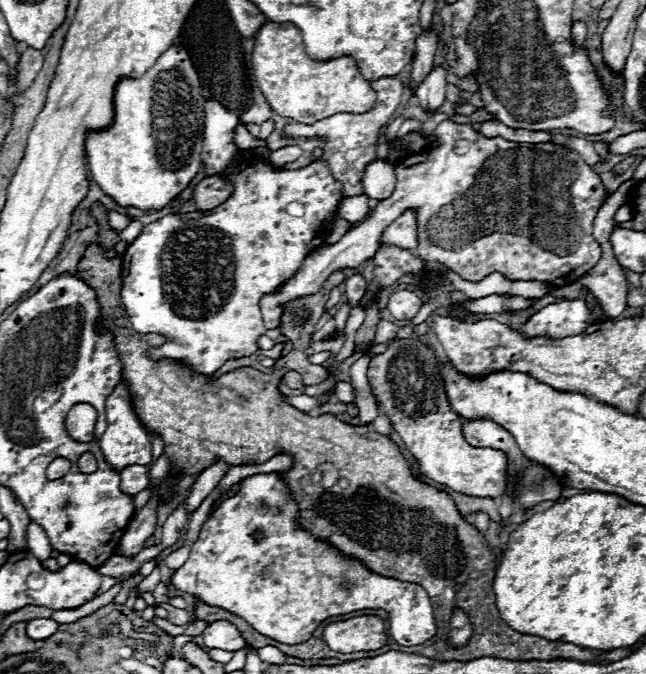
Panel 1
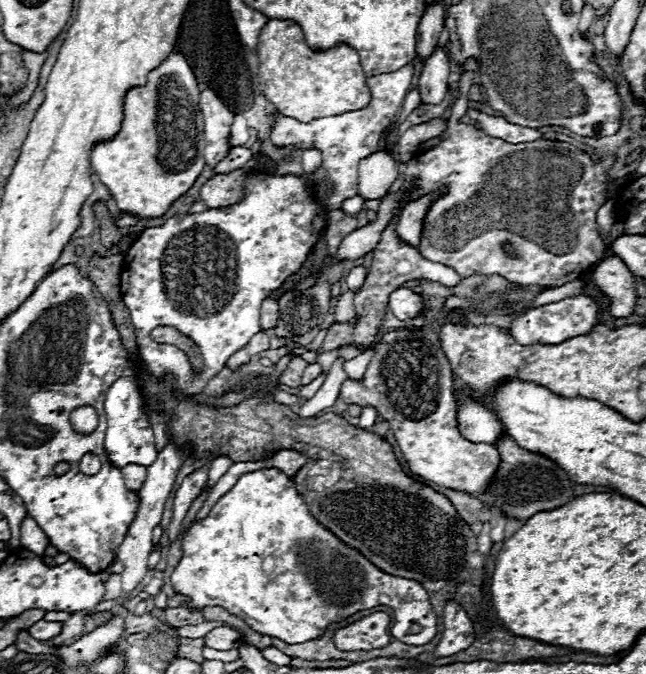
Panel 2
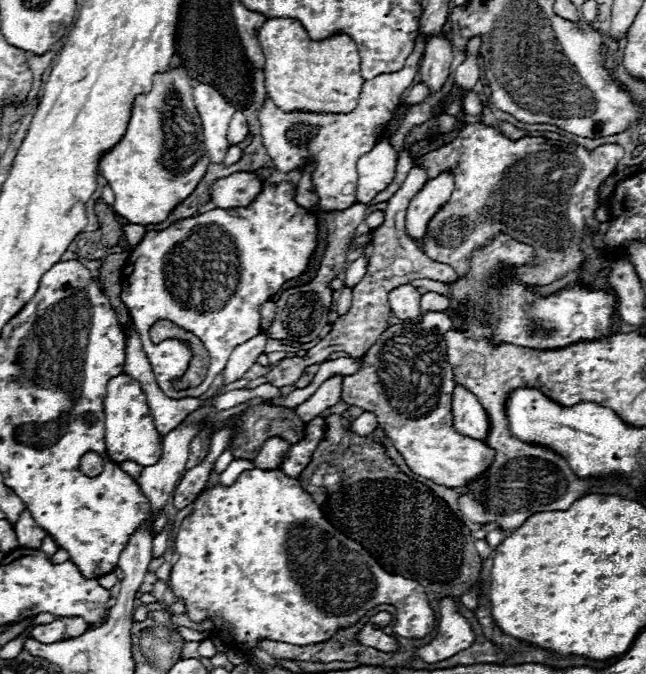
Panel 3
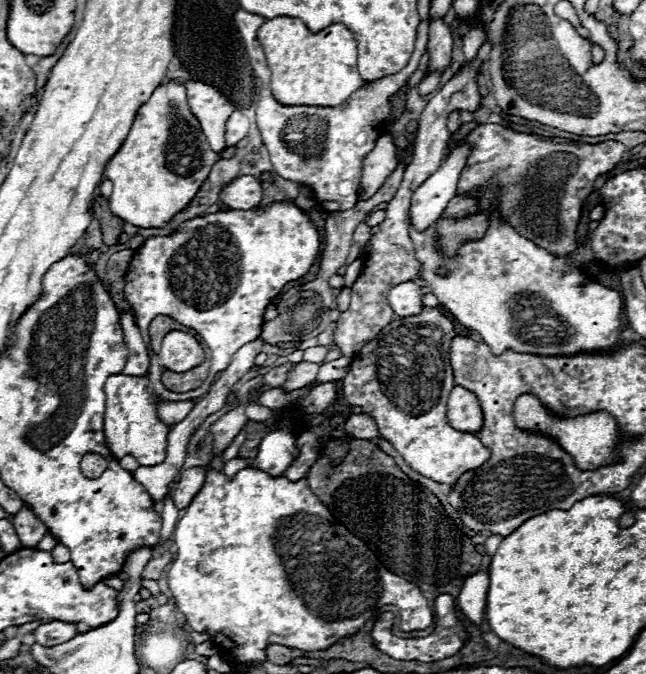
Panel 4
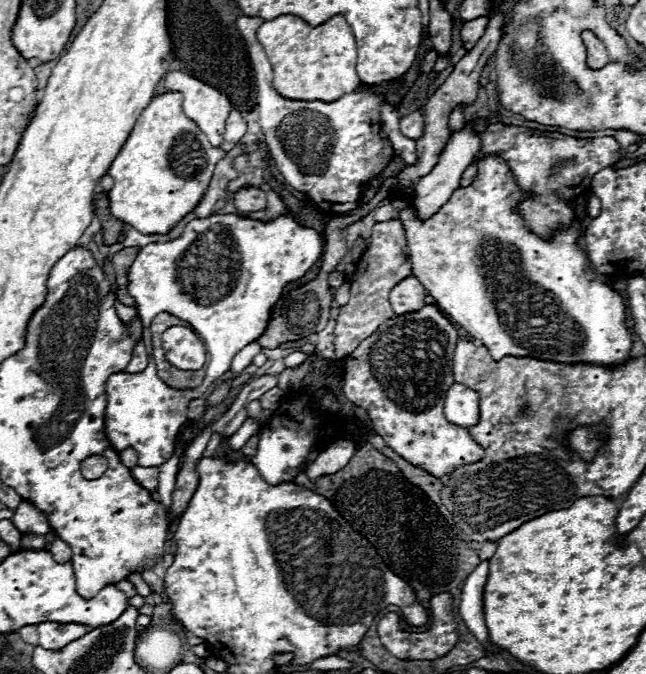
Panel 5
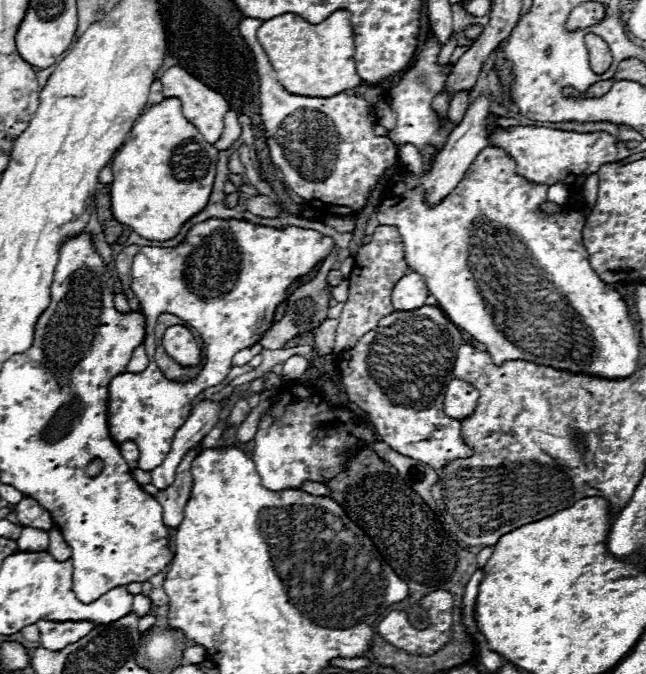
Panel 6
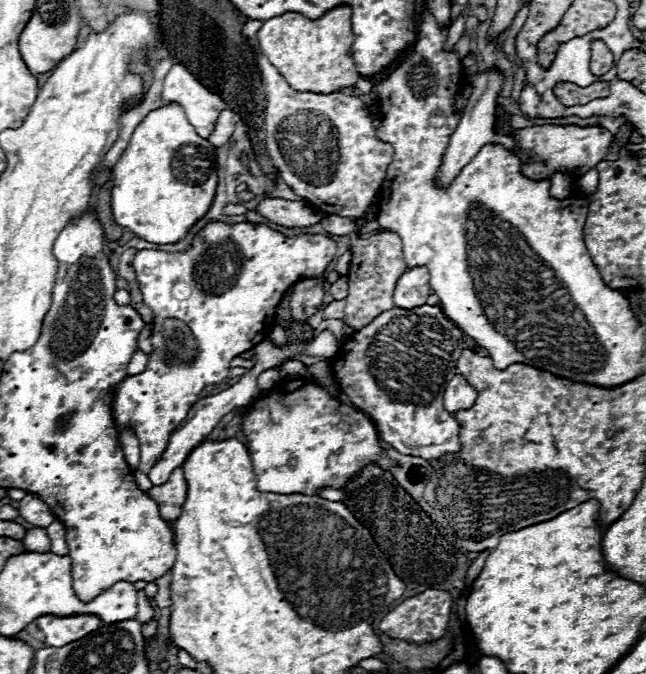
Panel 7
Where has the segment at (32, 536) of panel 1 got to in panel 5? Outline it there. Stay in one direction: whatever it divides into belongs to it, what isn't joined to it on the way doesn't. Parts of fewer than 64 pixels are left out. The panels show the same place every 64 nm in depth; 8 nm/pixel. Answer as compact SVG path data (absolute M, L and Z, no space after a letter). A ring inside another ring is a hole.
M24 500L16 508L12 522L20 532L36 532L36 534L52 532L52 528L48 526L48 518L44 518L44 514L40 514L40 510L36 510L36 506L28 500Z

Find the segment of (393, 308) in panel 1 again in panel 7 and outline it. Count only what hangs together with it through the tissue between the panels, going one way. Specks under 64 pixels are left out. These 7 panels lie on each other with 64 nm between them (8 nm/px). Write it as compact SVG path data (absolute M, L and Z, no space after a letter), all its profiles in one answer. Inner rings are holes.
M416 266L406 270L394 288L394 306L396 308L416 308L426 304L426 298L432 294L430 284L428 284L428 270L426 266Z

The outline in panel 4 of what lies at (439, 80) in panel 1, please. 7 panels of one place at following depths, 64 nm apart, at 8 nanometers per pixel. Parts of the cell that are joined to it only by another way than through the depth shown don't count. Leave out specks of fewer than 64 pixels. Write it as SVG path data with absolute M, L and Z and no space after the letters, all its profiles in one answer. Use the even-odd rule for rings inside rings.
M434 18L430 24L428 54L430 54L430 62L426 68L428 74L438 68L448 68L452 60L452 32L444 18Z

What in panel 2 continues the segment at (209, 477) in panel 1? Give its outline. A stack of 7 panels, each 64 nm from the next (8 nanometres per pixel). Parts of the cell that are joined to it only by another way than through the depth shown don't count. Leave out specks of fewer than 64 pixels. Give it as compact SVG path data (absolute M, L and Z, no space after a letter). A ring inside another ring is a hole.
M218 456L214 462L212 462L212 468L210 468L210 480L206 484L208 486L214 486L218 482L218 478L232 466L232 460L228 456Z

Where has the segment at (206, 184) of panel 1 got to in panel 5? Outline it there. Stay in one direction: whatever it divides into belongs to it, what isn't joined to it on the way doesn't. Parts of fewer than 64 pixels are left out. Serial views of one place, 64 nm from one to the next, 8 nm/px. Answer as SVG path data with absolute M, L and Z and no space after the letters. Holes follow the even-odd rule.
M244 188L236 194L232 194L232 200L240 212L266 210L266 196L260 188Z

